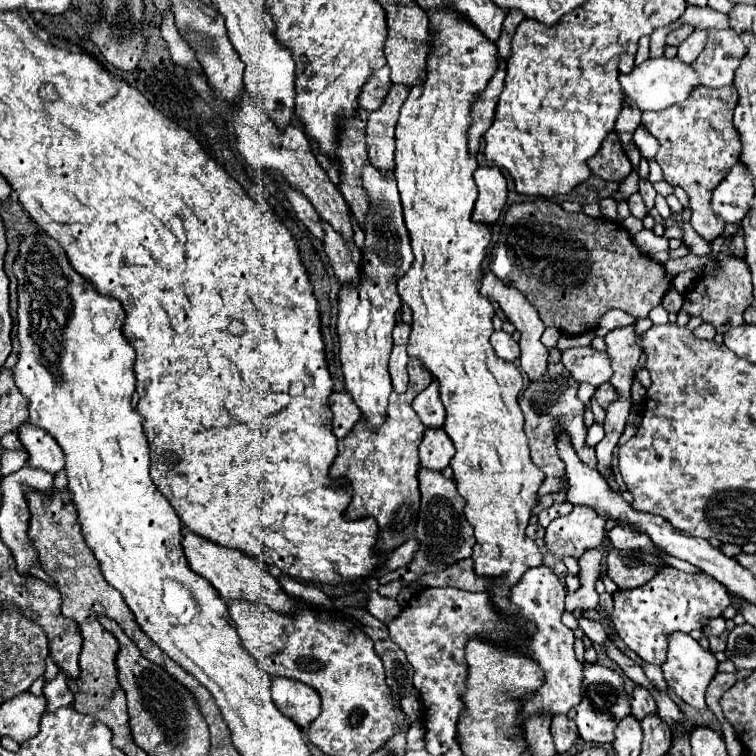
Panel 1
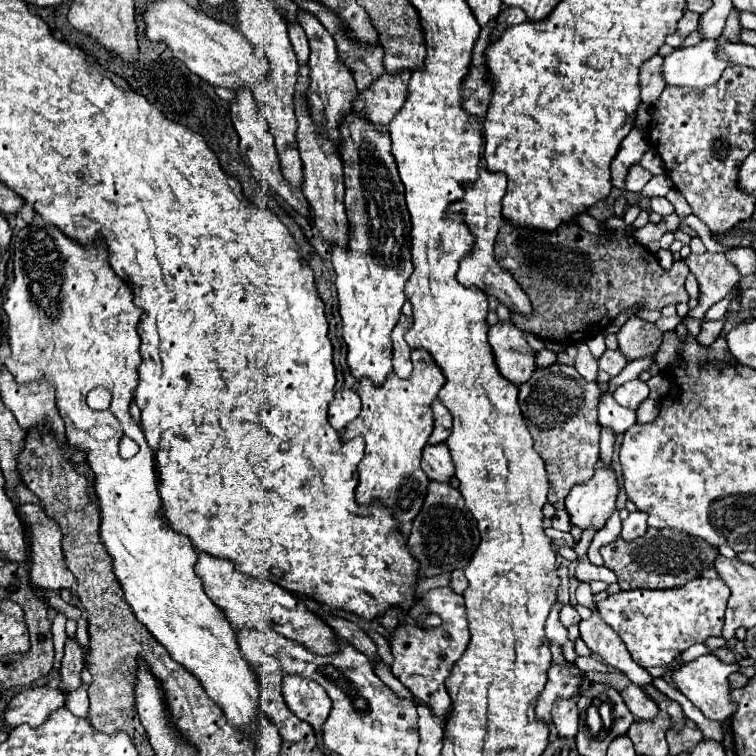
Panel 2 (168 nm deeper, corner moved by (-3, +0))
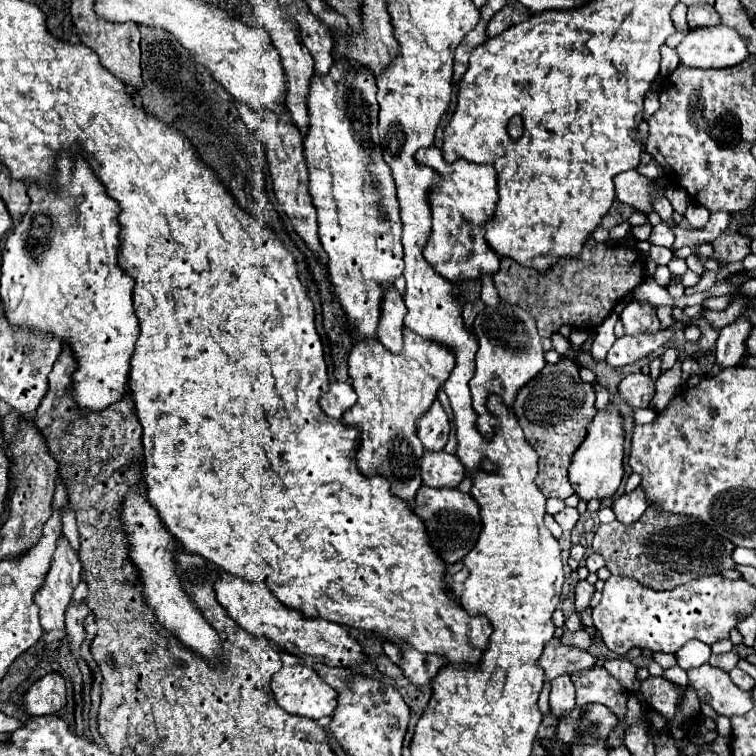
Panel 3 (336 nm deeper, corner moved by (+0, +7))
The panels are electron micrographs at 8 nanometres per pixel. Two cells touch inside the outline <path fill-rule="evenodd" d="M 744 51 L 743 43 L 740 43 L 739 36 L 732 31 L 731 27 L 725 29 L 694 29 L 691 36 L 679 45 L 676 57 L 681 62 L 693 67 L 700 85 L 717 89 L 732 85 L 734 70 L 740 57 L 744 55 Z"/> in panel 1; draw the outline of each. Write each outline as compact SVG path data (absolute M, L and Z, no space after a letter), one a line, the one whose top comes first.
M731 27L709 28L705 47L690 64L699 78L700 85L724 88L734 81L734 70L744 55L744 45Z
M694 29L691 36L679 45L677 59L685 64L693 63L705 47L707 33L708 29Z

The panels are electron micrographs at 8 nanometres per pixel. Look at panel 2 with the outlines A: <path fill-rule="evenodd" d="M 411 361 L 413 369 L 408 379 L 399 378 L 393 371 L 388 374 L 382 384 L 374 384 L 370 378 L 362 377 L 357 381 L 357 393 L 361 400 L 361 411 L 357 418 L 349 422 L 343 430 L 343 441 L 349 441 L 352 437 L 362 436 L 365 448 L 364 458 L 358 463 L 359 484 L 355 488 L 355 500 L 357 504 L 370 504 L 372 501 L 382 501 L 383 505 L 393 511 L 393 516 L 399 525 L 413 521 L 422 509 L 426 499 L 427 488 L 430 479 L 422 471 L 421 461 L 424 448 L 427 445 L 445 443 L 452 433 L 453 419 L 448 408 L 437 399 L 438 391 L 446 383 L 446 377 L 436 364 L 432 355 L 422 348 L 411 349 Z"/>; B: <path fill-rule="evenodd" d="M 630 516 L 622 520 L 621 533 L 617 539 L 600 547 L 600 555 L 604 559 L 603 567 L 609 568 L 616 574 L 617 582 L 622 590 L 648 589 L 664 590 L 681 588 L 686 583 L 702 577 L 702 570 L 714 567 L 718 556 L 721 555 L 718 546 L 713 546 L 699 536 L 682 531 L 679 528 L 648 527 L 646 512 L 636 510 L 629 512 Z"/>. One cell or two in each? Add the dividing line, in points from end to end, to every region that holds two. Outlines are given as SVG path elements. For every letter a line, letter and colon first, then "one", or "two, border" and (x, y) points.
A: two, border (436, 399), (431, 403), (434, 420), (427, 440), (429, 444)
B: two, border (648, 527), (642, 535), (634, 539), (627, 540), (621, 535), (619, 536)

